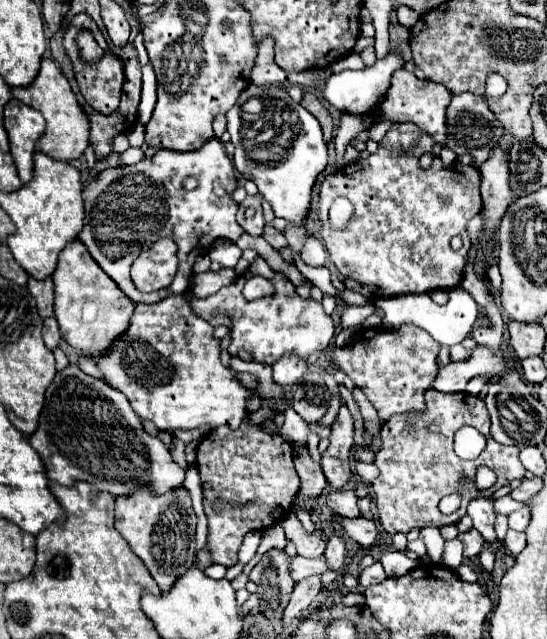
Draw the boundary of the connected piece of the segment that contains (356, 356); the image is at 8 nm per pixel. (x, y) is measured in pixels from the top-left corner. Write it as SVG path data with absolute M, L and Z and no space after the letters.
M400 327L398 331L386 329L362 329L354 343L336 347L332 359L344 373L354 381L356 387L362 387L368 401L378 411L380 423L390 419L390 415L404 411L422 411L424 391L432 387L432 381L438 375L438 357L440 345L434 343L426 331L418 327Z

